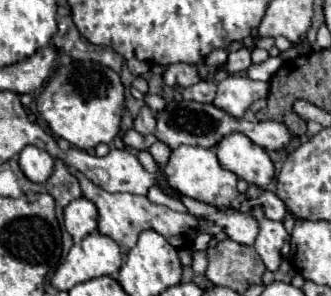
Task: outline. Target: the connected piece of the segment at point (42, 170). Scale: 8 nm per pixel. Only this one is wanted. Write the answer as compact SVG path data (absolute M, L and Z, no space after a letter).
M26 146L20 152L18 162L20 162L20 170L30 182L46 182L46 178L54 170L54 158L38 146Z

